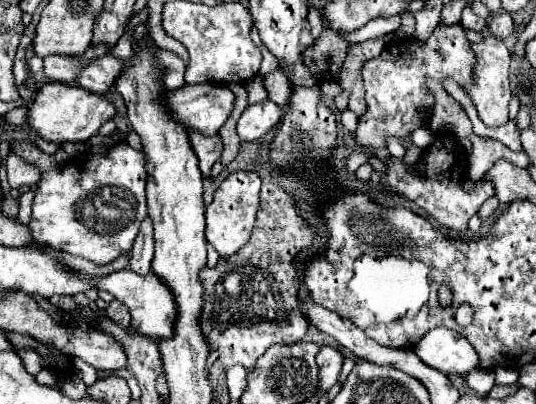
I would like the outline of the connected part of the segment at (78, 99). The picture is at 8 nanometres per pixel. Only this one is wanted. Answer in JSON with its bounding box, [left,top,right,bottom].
[27,82,115,144]

